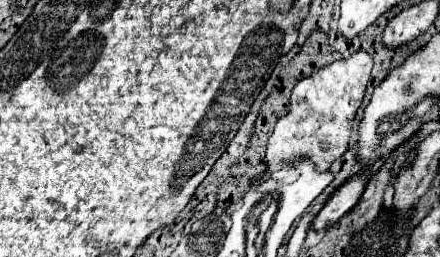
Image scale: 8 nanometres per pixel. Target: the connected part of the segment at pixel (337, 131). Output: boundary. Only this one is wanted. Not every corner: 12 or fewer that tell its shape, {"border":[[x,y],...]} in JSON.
{"border":[[372,57],[334,61],[292,91],[268,139],[268,169],[350,147]]}

